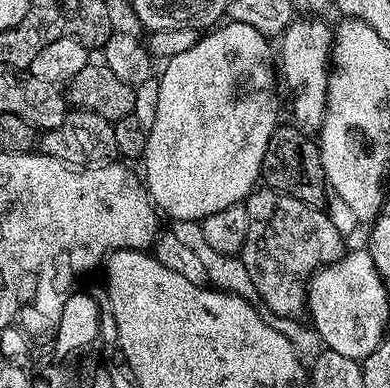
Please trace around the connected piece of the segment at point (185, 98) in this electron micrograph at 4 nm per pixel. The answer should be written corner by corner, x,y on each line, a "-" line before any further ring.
227,21
203,33
188,52
172,56
163,65
166,67
162,78
157,79
156,120
146,136
144,185
154,206
170,220
201,222
212,216
212,212
245,203
259,185
268,140
280,125
280,82
276,77
276,54
270,51
270,42
267,35
248,28
248,24

